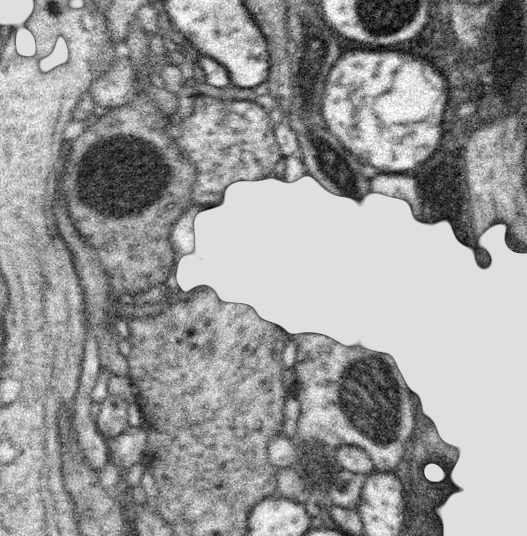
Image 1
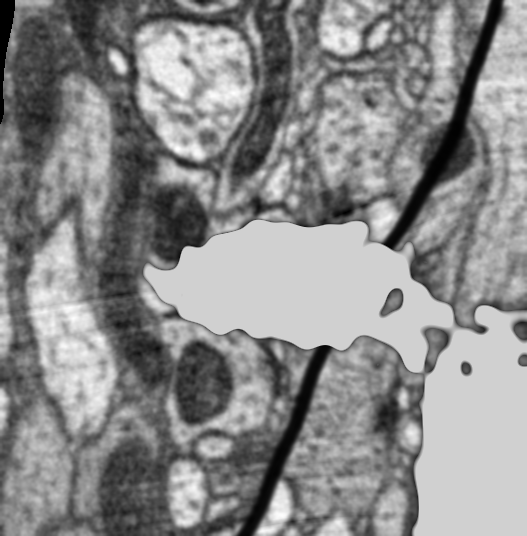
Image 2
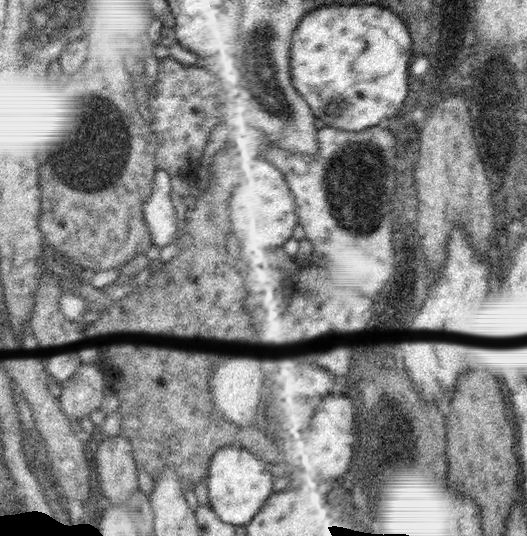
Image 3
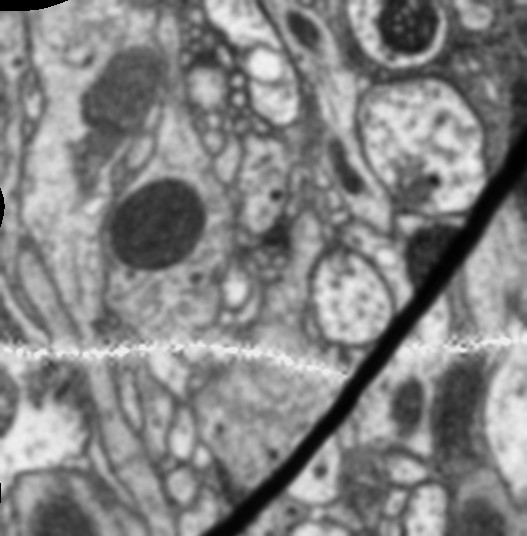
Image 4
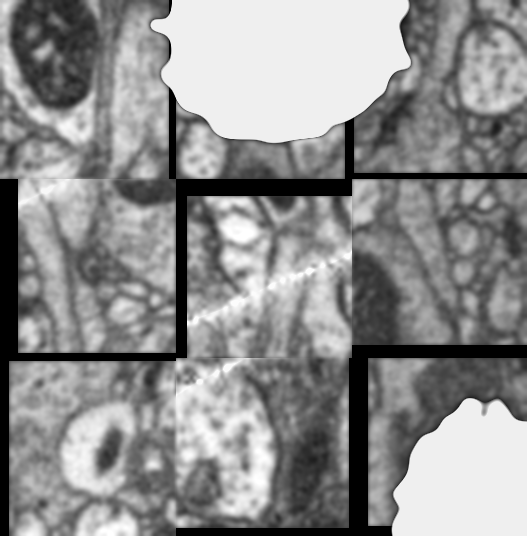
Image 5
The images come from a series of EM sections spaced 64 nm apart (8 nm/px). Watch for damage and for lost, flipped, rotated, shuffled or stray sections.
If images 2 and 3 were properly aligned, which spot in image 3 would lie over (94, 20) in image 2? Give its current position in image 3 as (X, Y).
(444, 32)

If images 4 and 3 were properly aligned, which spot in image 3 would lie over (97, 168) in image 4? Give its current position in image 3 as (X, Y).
(33, 65)

